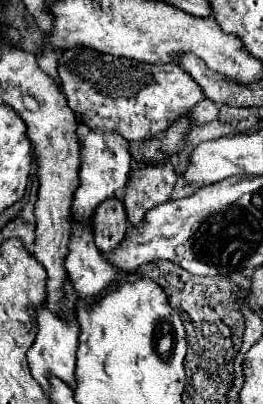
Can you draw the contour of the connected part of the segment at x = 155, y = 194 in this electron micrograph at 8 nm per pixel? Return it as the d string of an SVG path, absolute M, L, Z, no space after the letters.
M169 161L147 169L135 169L131 173L131 179L123 195L123 205L127 211L129 225L139 227L147 211L151 211L155 205L169 201L175 181L177 175Z

